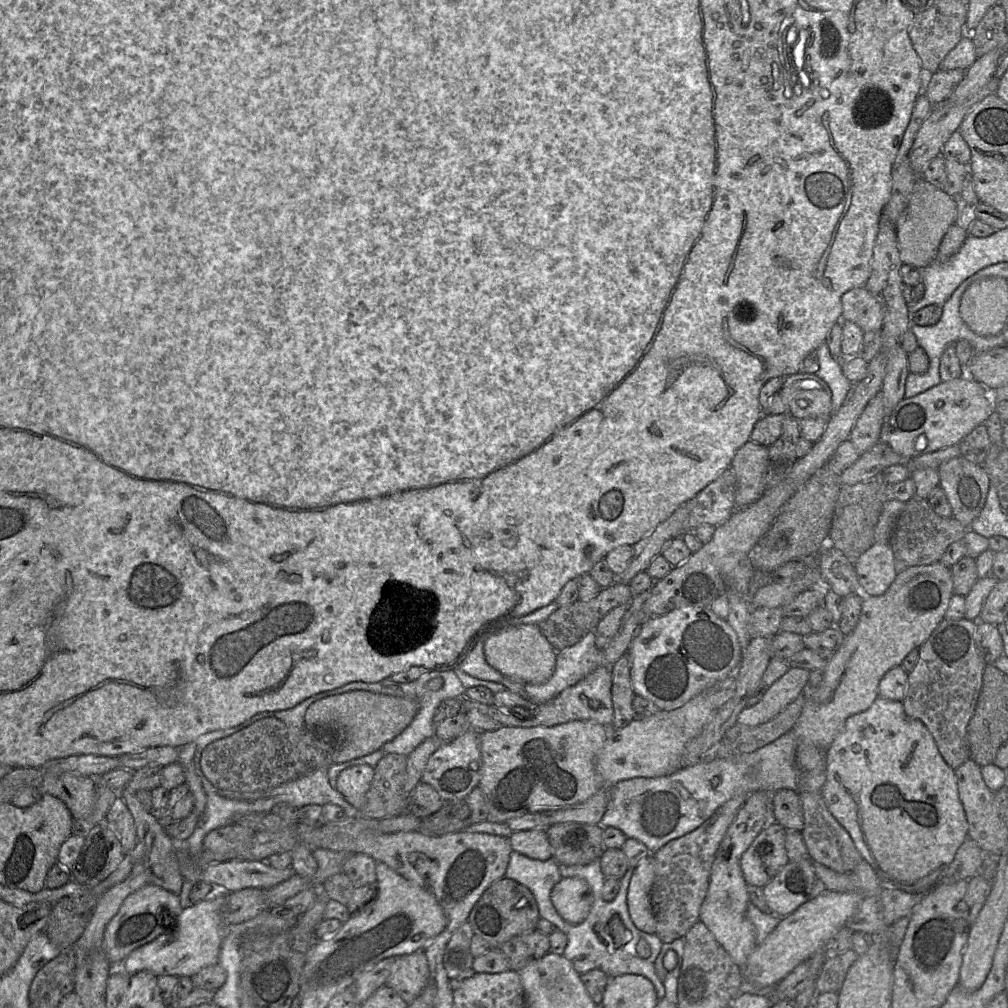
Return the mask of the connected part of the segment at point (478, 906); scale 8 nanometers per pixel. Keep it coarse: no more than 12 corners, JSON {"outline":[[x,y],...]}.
{"outline":[[504,876],[484,891],[468,923],[498,949],[535,930],[538,905]]}

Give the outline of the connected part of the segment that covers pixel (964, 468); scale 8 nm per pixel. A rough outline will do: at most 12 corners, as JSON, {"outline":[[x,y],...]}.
{"outline":[[959,456],[939,485],[952,517],[969,529],[989,492],[986,470]]}

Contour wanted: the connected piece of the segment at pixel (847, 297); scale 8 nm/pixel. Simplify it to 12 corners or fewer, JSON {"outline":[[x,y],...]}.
{"outline":[[866,286],[842,296],[842,321],[882,329],[882,308]]}

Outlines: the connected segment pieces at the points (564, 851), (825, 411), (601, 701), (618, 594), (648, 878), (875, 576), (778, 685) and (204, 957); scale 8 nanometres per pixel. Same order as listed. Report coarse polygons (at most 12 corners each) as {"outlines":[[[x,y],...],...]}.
{"outlines":[[[600,824],[545,832],[558,864],[587,865],[605,849]],[[816,374],[787,376],[778,393],[798,420],[829,419],[831,389]],[[599,666],[537,704],[531,718],[462,699],[501,726],[552,727],[613,722],[612,671]],[[615,581],[589,600],[558,607],[536,626],[559,652],[595,631],[632,597]],[[654,857],[633,868],[627,893],[634,925],[656,934],[651,905]],[[887,543],[853,563],[860,592],[884,594],[897,577]],[[789,668],[737,723],[770,721],[803,692],[807,669]],[[214,886],[111,973],[192,977],[218,962],[227,891]]]}

